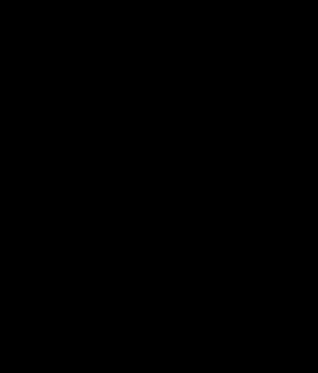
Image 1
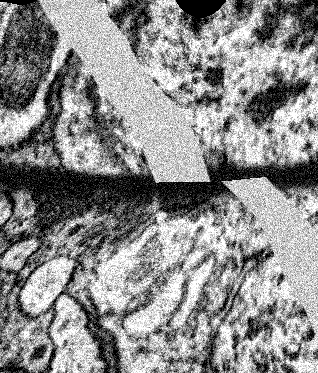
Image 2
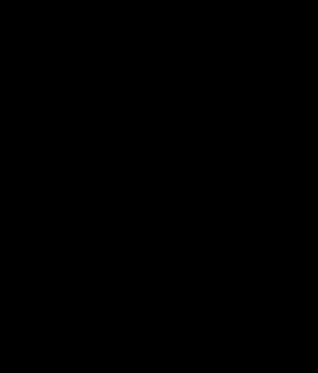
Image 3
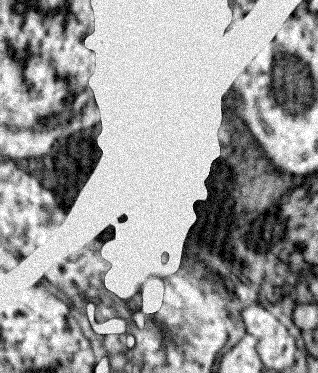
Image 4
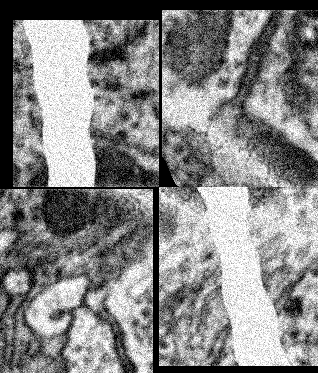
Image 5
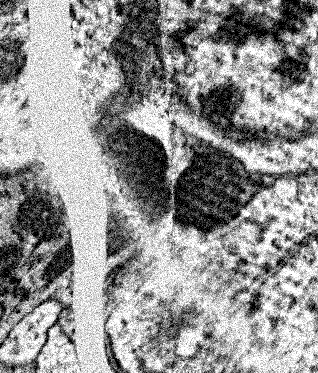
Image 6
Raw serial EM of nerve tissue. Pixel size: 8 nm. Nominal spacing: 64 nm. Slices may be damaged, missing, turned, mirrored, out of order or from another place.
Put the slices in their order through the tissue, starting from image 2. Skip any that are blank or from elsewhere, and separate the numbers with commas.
2, 5, 4, 6

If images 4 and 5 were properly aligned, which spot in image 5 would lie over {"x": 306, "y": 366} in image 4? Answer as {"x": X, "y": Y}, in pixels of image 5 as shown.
{"x": 9, "y": 335}

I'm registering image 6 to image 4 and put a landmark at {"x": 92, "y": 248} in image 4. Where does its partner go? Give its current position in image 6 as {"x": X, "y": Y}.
{"x": 227, "y": 235}

